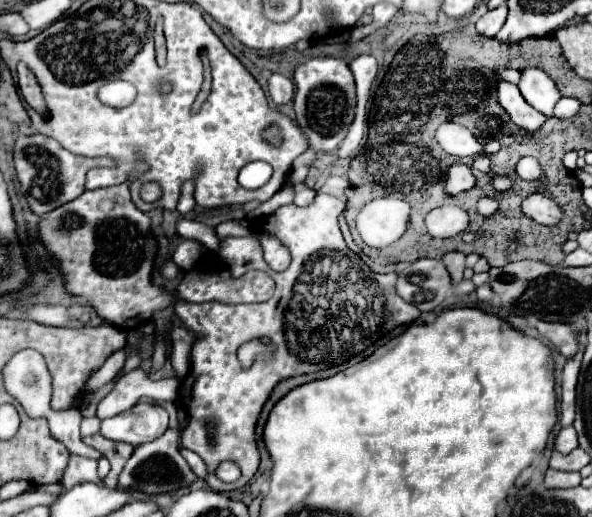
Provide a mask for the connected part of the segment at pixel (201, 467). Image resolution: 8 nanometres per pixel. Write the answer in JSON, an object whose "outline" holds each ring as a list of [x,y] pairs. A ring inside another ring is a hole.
{"outline":[[[181,447],[181,455],[185,457],[185,461],[191,465],[191,469],[193,469],[201,479],[207,477],[207,467],[205,467],[205,463],[203,463],[203,461],[193,453],[193,451],[187,451],[187,449]]]}

